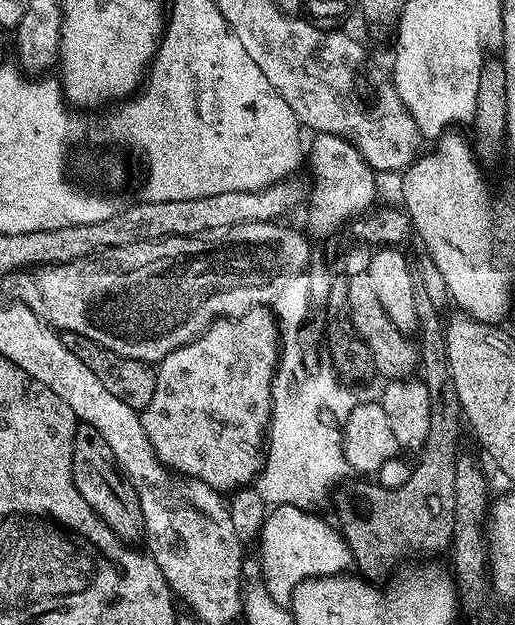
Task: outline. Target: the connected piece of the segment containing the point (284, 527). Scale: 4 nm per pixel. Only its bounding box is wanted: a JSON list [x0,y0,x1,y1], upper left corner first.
[258,504,353,606]

